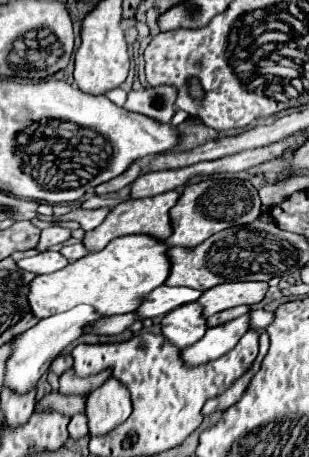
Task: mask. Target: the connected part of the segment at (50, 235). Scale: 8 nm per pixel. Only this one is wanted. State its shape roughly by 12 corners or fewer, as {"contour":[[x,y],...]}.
{"contour":[[49,227],[41,233],[37,249],[65,243],[71,229]]}

